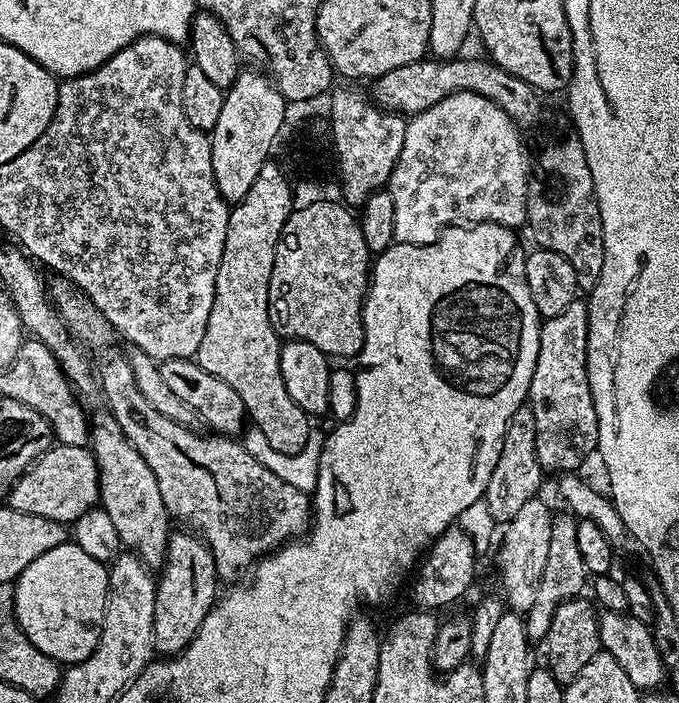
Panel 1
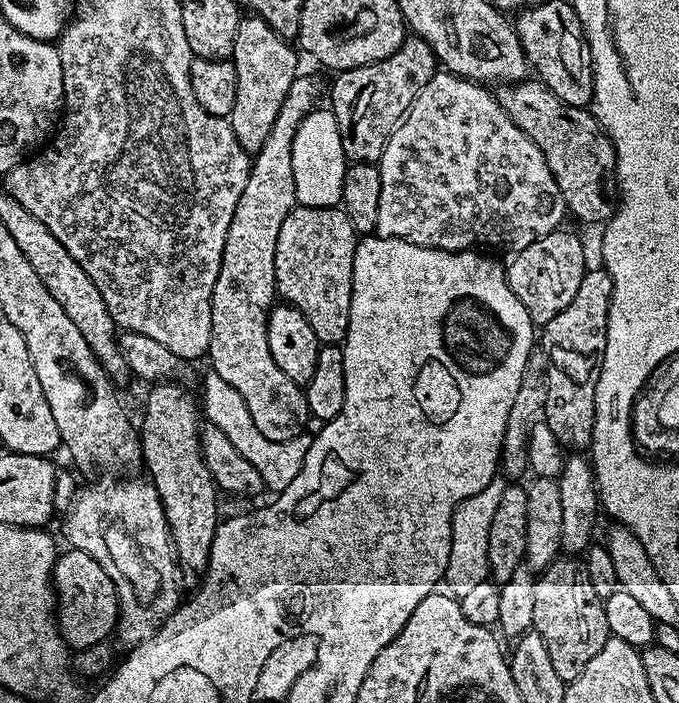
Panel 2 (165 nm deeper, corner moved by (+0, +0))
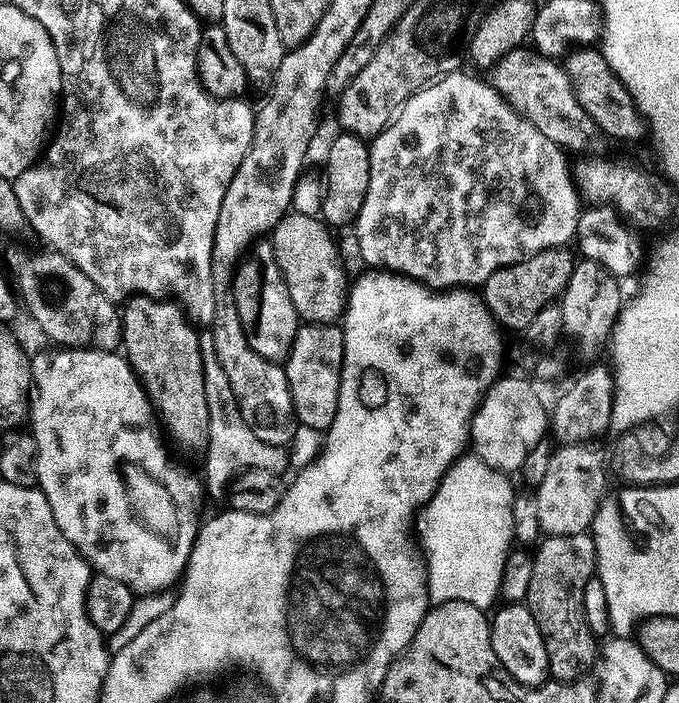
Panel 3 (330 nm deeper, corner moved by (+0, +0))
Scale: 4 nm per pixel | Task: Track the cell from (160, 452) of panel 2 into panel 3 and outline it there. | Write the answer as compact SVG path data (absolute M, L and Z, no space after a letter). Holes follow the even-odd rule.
M133 296L123 305L122 315L120 317L120 325L122 326L122 352L126 357L133 370L136 372L136 377L144 385L145 392L148 393L148 399L152 402L152 407L158 417L159 423L162 425L163 431L166 433L167 439L173 445L177 444L180 448L200 448L199 450L207 449L208 447L208 411L206 410L206 386L202 378L202 350L200 349L200 332L197 325L193 324L188 319L184 309L179 304L168 298L157 298L154 296Z

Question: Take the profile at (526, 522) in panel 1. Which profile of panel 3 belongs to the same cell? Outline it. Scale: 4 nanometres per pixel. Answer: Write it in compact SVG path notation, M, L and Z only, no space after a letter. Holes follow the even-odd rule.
M595 443L560 444L548 459L546 474L534 488L538 522L544 536L578 534L591 529L596 511L600 509L600 504L609 491L604 456L592 444Z

